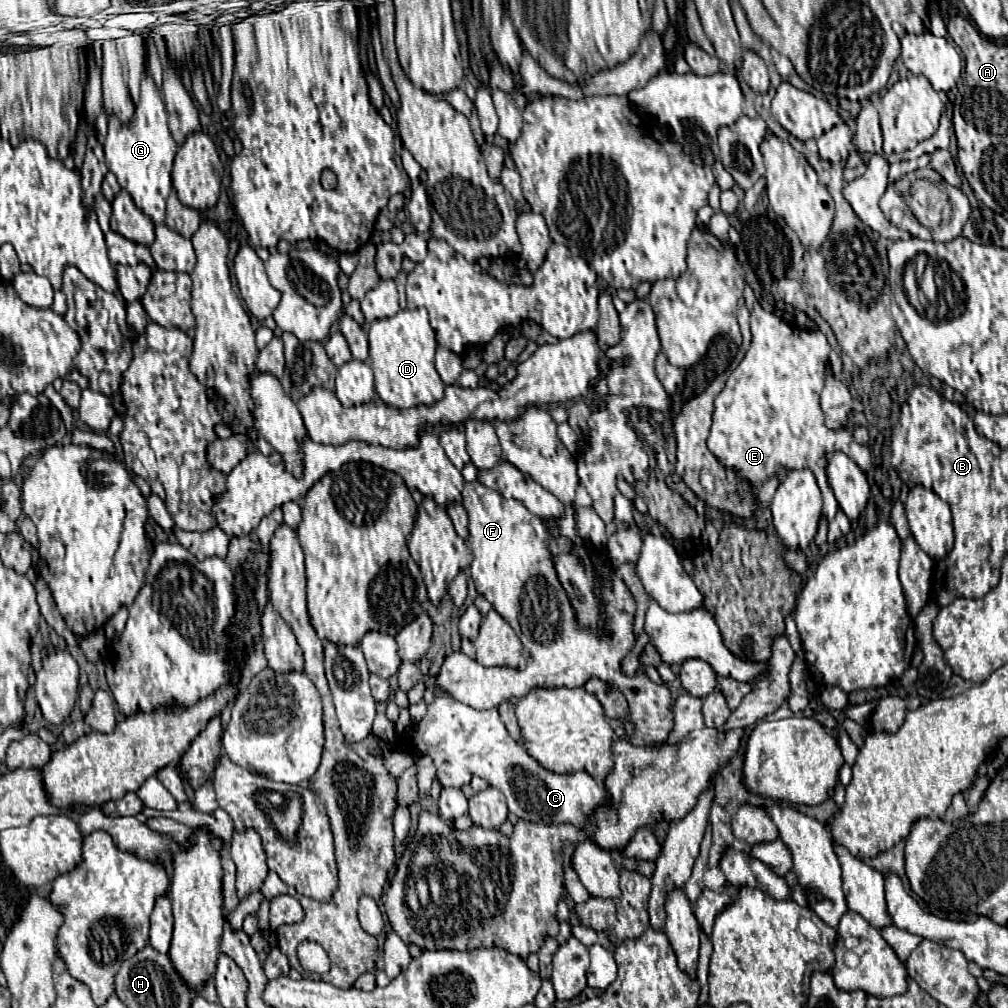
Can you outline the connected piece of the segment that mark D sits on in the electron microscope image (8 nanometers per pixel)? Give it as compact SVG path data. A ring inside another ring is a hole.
M425 308L399 310L391 318L373 320L369 324L369 358L379 398L393 408L413 408L419 404L431 406L441 400L445 384L433 366L435 348L435 332L429 326Z

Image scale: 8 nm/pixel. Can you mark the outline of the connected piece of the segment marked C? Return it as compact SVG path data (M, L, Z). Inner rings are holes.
M439 694L429 706L427 714L419 724L411 730L411 748L407 748L413 754L425 754L431 756L437 766L437 778L441 780L443 788L461 788L463 784L471 782L471 776L479 776L489 782L489 786L499 788L509 804L509 812L517 814L521 820L527 822L541 822L541 824L573 824L577 828L583 828L587 818L591 818L599 806L607 804L611 806L611 794L603 784L597 784L587 772L571 772L571 774L555 774L539 766L537 760L533 760L517 742L507 734L505 724L499 718L497 708L491 710L475 710L467 704L461 704L453 700L447 694Z

